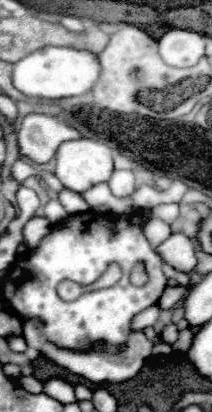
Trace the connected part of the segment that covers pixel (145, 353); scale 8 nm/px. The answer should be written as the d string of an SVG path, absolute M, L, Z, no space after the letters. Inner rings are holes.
M27 320L23 324L23 338L27 340L27 344L35 350L39 350L45 358L53 360L55 364L67 368L73 374L79 374L83 378L87 378L89 382L101 384L101 382L127 382L131 378L135 378L139 374L139 370L143 368L145 360L151 356L151 348L153 342L147 340L147 336L143 332L131 332L127 338L127 348L123 352L119 352L115 346L107 346L107 344L97 344L93 350L89 352L75 352L75 350L61 350L57 346L53 346L45 334L43 334L43 324L41 320Z

